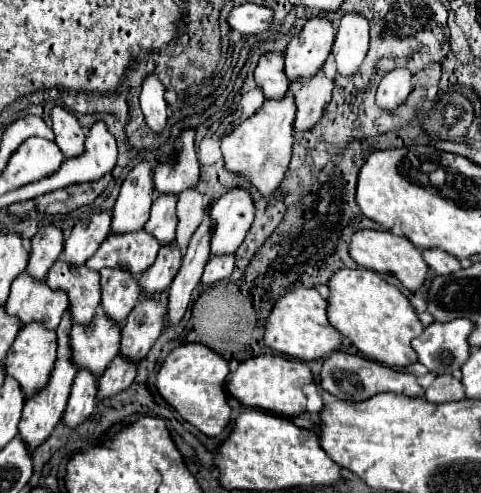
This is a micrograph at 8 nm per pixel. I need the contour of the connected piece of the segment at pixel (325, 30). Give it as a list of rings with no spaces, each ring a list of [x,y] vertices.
[[[311,17],[303,31],[293,37],[285,51],[285,73],[289,81],[311,79],[331,55],[335,41],[333,23],[327,17]]]

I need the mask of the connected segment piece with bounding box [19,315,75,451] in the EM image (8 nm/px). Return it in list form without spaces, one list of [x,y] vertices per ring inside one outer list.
[[[63,315],[63,321],[57,327],[59,347],[57,347],[57,361],[55,361],[55,369],[51,373],[51,381],[49,381],[47,389],[43,389],[45,393],[39,393],[39,397],[35,397],[35,401],[25,401],[23,419],[19,423],[19,435],[21,435],[23,443],[27,445],[29,451],[37,449],[41,443],[47,441],[47,437],[53,433],[55,425],[61,421],[61,415],[65,411],[67,397],[69,397],[69,391],[71,391],[71,383],[75,379],[75,369],[71,369],[71,361],[67,361],[67,333],[69,331],[71,331],[71,321],[67,321],[67,315]]]

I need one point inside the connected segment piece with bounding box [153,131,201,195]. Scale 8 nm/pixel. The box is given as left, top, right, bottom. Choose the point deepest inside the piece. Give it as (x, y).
(174, 178)

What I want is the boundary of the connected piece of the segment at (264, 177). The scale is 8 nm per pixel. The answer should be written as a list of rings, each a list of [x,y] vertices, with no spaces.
[[[287,95],[283,101],[265,101],[255,115],[251,115],[247,121],[237,125],[229,135],[221,139],[225,169],[229,173],[243,175],[265,199],[269,199],[279,189],[289,169],[293,119],[295,119],[295,103],[291,95]]]

